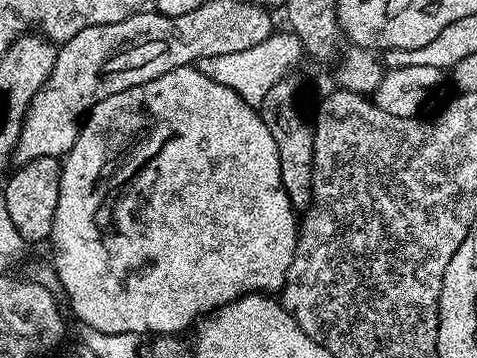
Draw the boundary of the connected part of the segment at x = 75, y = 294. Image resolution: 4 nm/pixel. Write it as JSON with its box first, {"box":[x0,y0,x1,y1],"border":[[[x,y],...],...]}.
{"box":[50,66,298,337],"border":[[[196,66],[170,70],[166,74],[158,74],[158,78],[154,78],[150,82],[142,82],[142,86],[134,86],[130,90],[122,90],[122,94],[110,94],[110,98],[106,98],[94,105],[86,119],[81,123],[78,138],[67,156],[63,157],[60,169],[62,170],[62,182],[60,183],[60,193],[58,194],[58,210],[54,210],[54,226],[52,227],[50,244],[56,247],[54,265],[58,278],[61,279],[62,286],[65,287],[67,307],[72,307],[73,314],[85,324],[83,326],[85,329],[104,334],[134,334],[137,337],[143,332],[152,332],[151,334],[184,334],[188,327],[191,329],[201,318],[225,308],[238,298],[248,295],[249,292],[276,294],[283,289],[286,282],[286,274],[290,270],[290,262],[296,253],[298,213],[292,207],[290,198],[286,198],[286,190],[280,186],[278,146],[274,146],[274,138],[271,136],[270,130],[266,130],[266,122],[262,122],[260,113],[255,107],[248,105],[230,86],[220,85],[213,77],[207,77],[206,74],[200,72]]]}

